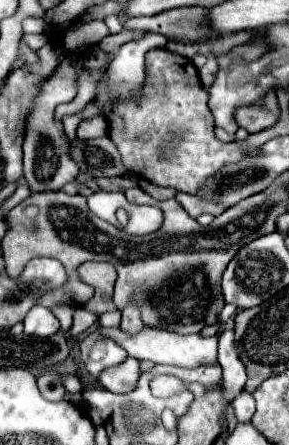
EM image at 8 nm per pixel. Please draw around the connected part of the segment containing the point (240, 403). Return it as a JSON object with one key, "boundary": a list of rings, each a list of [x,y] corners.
{"boundary":[[[246,389],[232,401],[232,407],[234,407],[234,413],[236,413],[236,419],[238,421],[250,421],[252,415],[254,415],[254,409],[256,409],[256,401],[252,397],[252,393],[248,393]]]}

